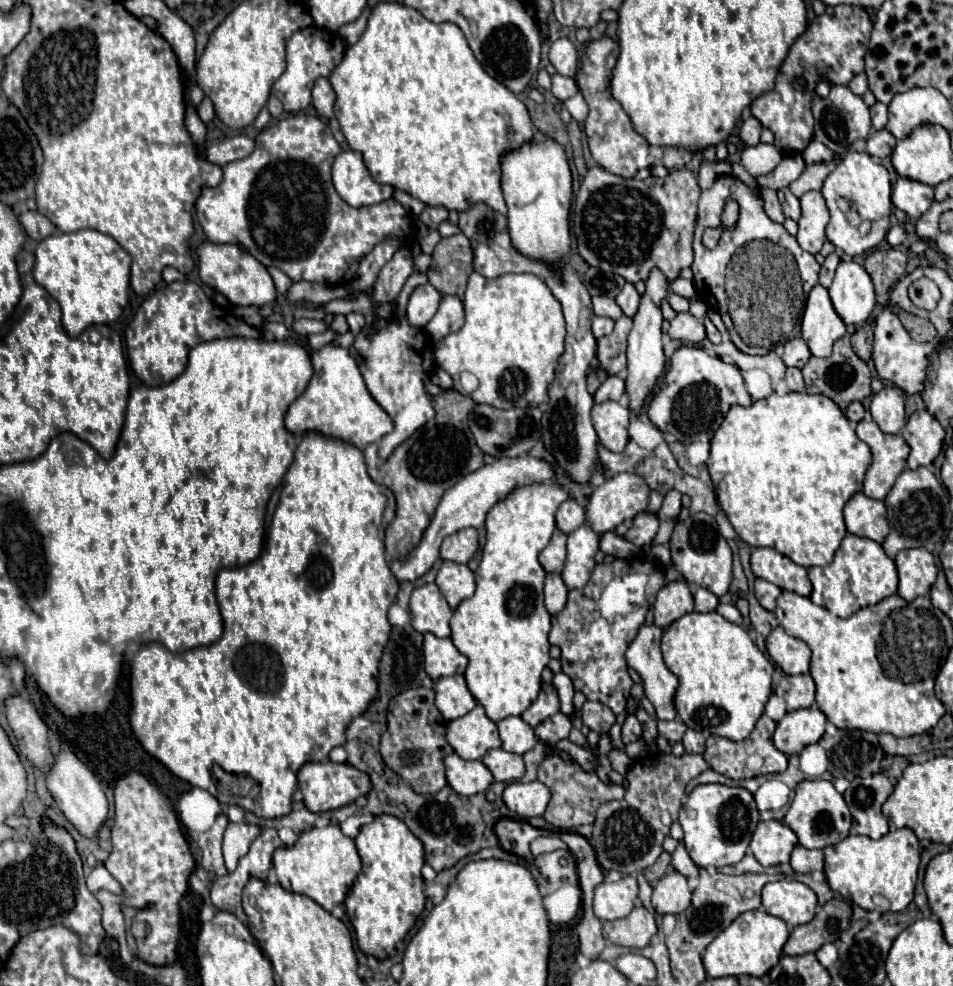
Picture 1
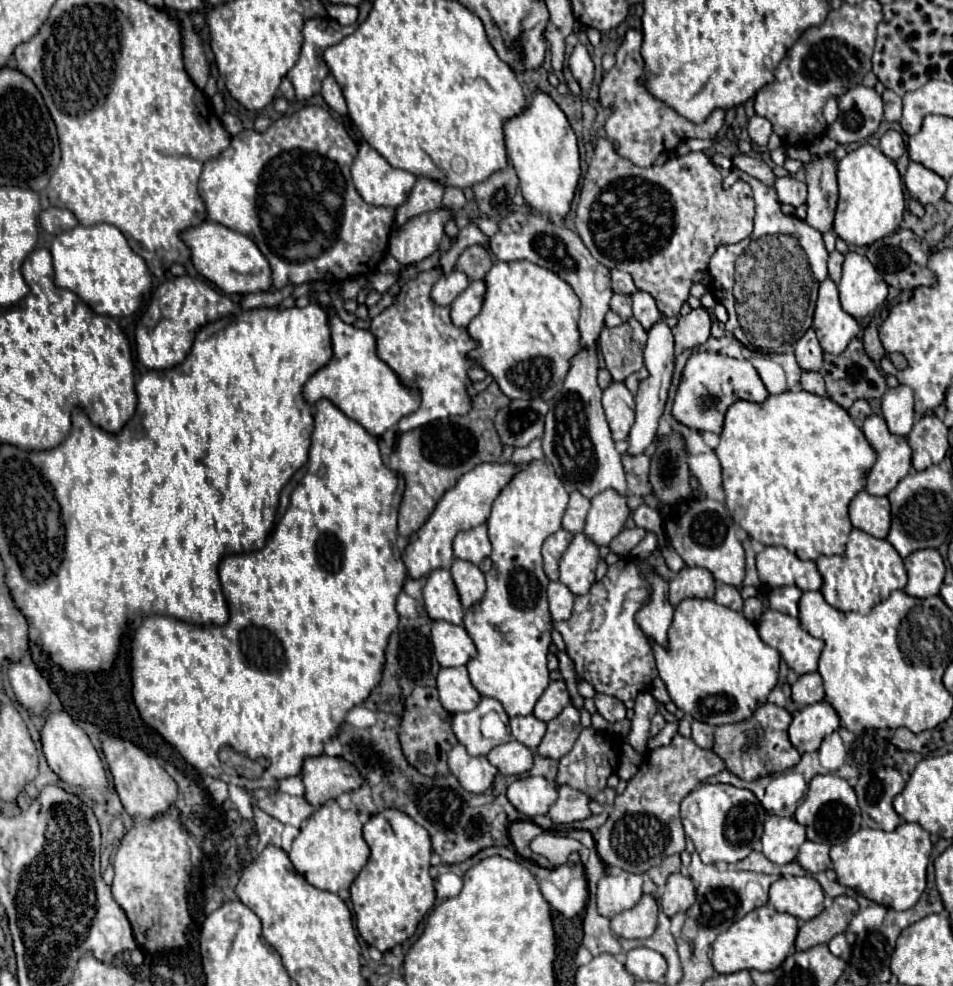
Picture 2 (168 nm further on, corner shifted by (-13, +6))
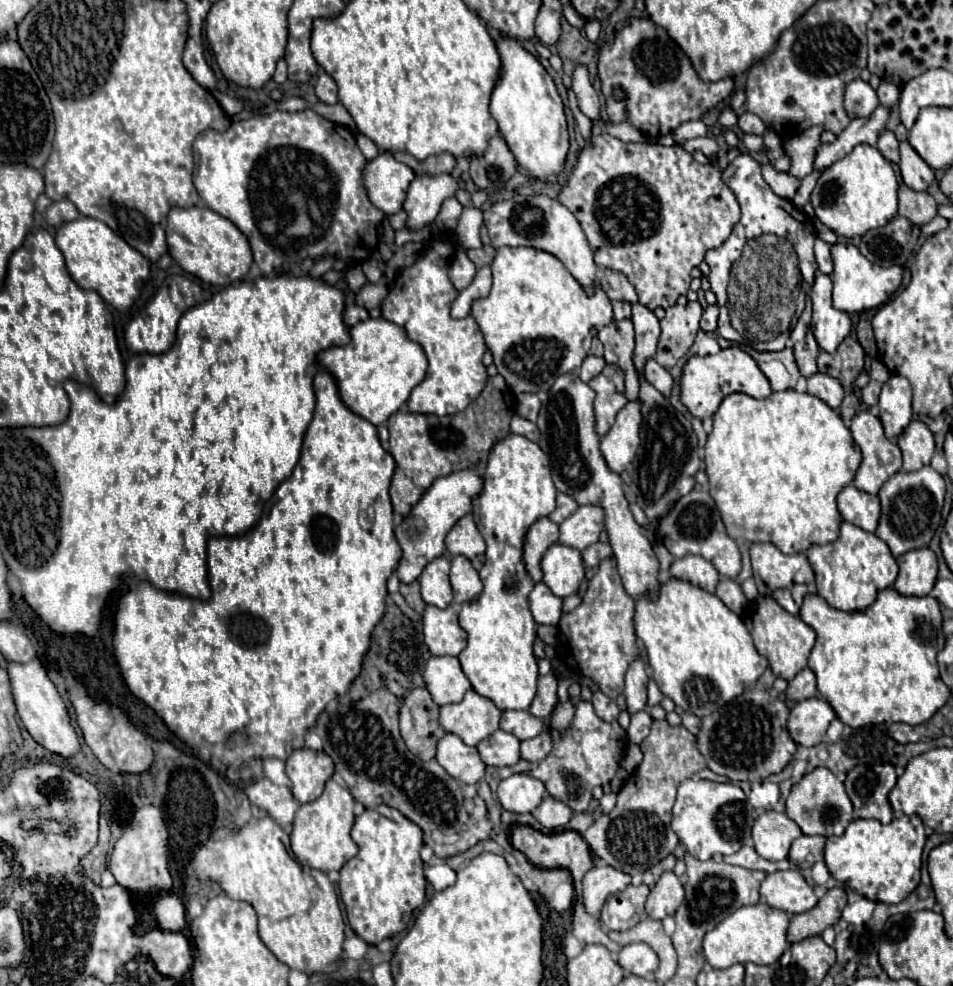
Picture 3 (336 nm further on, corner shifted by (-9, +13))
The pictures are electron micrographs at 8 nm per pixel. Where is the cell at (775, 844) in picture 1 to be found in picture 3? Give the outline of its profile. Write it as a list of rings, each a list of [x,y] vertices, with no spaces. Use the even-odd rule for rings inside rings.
[[[766,811],[752,825],[754,849],[768,861],[782,861],[788,857],[790,845],[802,835],[800,827],[788,819],[786,813]]]

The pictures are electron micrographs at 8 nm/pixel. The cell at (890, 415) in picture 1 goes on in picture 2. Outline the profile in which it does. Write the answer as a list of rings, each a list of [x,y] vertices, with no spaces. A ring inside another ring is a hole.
[[[896,386],[882,396],[882,414],[892,434],[908,436],[914,424],[914,396],[908,386]]]

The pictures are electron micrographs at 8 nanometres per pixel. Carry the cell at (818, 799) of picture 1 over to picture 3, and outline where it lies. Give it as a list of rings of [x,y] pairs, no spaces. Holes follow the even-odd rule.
[[[816,767],[812,773],[806,773],[802,781],[792,785],[792,791],[786,799],[786,815],[796,821],[806,835],[832,837],[842,835],[852,821],[852,803],[844,791],[844,783],[838,781],[836,775],[826,767]],[[810,809],[814,811],[812,815],[808,815]]]

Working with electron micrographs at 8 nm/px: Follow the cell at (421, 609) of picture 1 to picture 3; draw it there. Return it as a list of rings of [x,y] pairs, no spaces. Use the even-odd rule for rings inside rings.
[[[438,557],[424,567],[418,581],[420,581],[420,589],[422,589],[422,599],[428,605],[436,605],[436,607],[444,609],[452,603],[452,587],[448,581],[448,573],[450,573],[448,557]]]

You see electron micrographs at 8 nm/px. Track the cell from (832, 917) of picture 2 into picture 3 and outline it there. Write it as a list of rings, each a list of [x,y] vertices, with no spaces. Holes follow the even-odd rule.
[[[832,887],[810,911],[798,913],[790,919],[788,941],[796,943],[812,935],[820,935],[826,927],[836,925],[846,905],[846,893],[842,887]]]

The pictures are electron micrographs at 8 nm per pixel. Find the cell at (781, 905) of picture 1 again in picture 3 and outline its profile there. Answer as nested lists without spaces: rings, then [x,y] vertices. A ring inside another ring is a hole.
[[[776,871],[770,873],[760,887],[762,899],[788,915],[804,913],[816,905],[816,895],[812,887],[804,881],[800,871]]]

